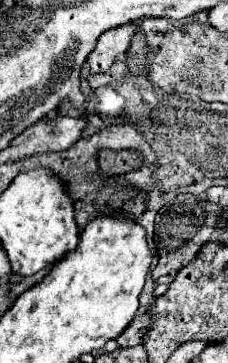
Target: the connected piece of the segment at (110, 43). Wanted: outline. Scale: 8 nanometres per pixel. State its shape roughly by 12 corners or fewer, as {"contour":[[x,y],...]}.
{"contour":[[135,23],[111,29],[97,39],[87,59],[89,73],[109,71],[127,51]]}

